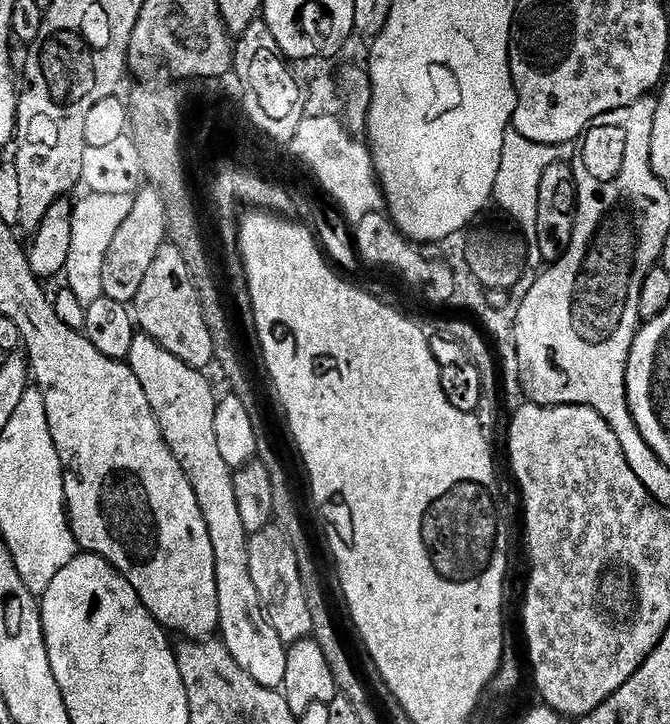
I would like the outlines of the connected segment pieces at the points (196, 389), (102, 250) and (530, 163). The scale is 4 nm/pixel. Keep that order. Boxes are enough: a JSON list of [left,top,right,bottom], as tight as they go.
[[126,334,288,689],[63,192,134,286],[494,130,569,237]]

